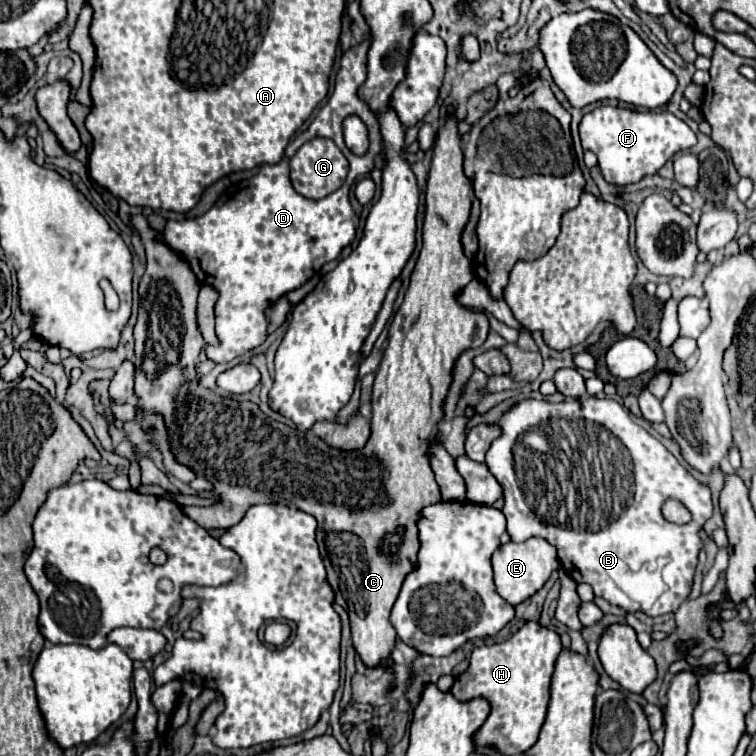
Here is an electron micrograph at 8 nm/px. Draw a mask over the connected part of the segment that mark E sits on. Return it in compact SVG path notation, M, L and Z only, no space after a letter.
M531 537L523 543L509 541L493 553L493 571L495 571L497 593L511 605L519 605L521 601L535 595L557 567L559 567L559 561L557 561L555 547L549 545L541 537Z

